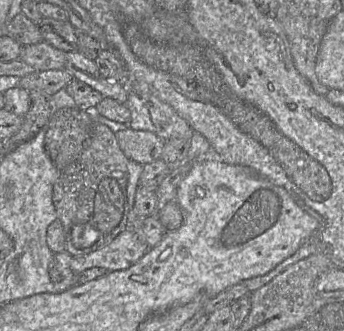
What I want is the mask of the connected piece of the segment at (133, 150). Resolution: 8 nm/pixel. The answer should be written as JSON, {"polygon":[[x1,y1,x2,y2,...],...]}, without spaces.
{"polygon":[[127,127,114,134,121,150,129,160,144,166,162,156,165,141,155,132,133,130]]}

